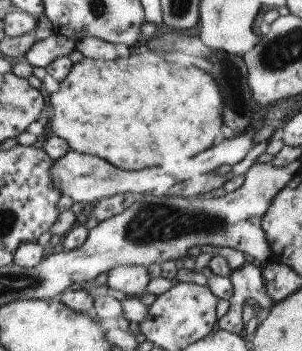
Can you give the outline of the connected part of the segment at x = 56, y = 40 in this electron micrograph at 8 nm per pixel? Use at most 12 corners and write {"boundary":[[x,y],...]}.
{"boundary":[[52,33],[39,38],[24,58],[47,67],[66,56],[76,43]]}

